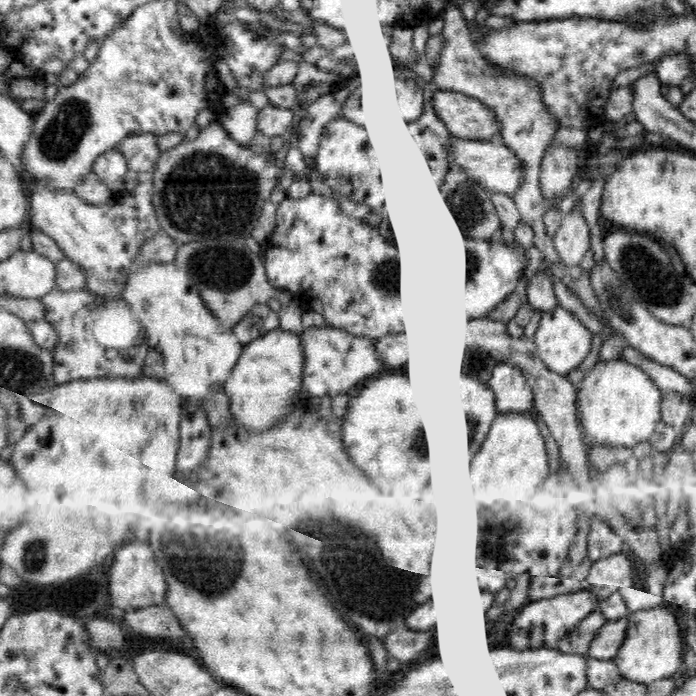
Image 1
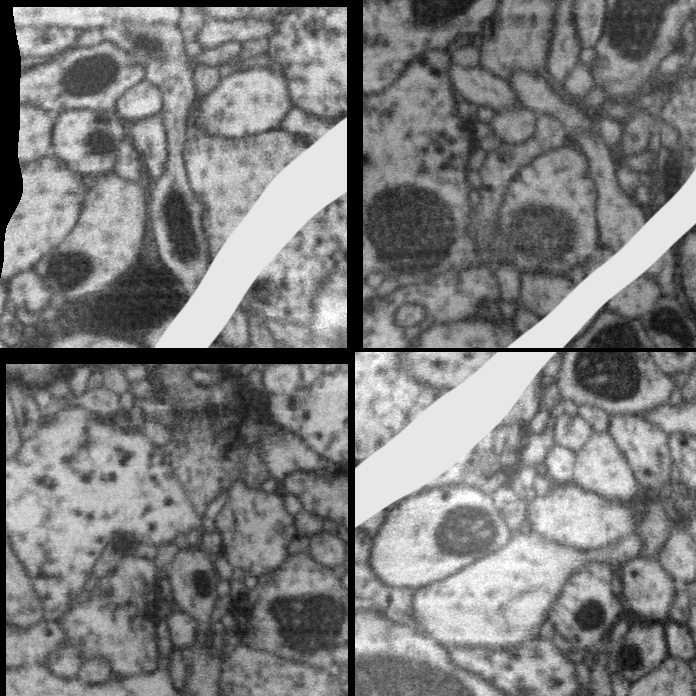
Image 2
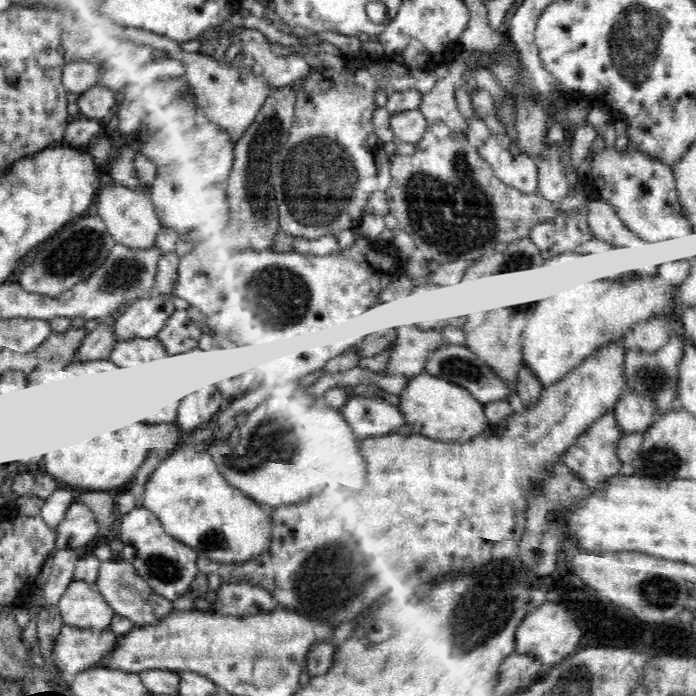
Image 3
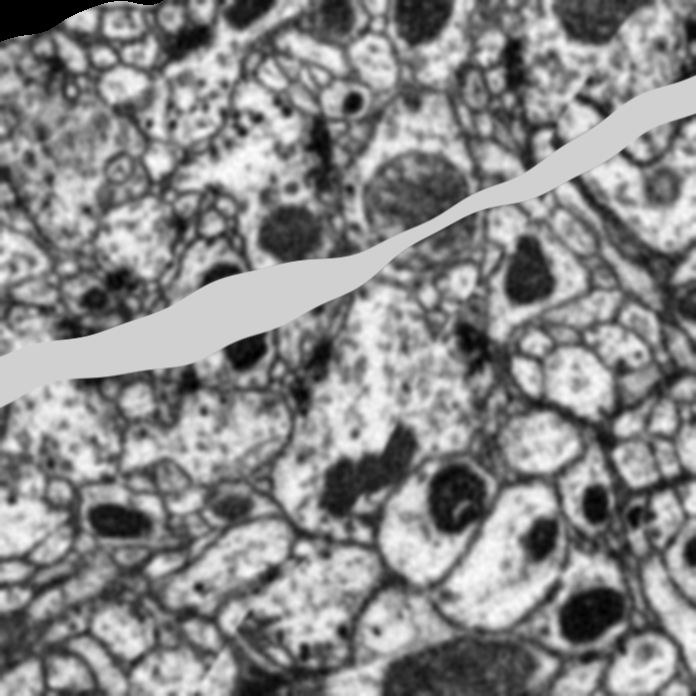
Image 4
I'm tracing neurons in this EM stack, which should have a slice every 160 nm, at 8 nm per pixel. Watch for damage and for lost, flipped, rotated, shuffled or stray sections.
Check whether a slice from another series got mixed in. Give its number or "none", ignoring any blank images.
none

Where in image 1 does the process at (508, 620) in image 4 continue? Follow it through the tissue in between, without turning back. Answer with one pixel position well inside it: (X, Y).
(513, 462)

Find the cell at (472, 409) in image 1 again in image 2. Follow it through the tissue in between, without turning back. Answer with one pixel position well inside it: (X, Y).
(428, 539)

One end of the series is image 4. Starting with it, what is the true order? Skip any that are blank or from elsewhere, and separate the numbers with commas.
4, 2, 3, 1

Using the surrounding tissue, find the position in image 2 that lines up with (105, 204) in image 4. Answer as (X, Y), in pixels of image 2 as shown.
(244, 491)

